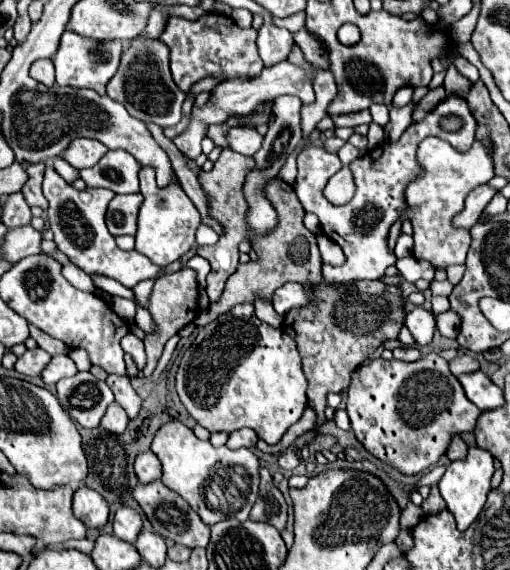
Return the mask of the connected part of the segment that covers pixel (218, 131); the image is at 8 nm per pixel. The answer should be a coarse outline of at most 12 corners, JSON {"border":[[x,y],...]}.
{"border":[[236,119],[208,129],[208,137],[220,147],[228,147],[224,135],[228,127],[242,125]]}

